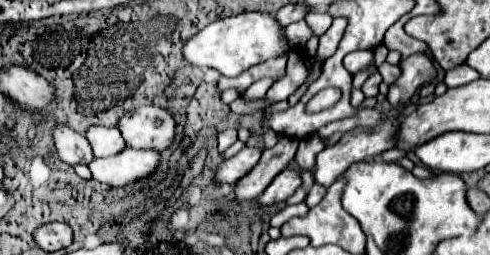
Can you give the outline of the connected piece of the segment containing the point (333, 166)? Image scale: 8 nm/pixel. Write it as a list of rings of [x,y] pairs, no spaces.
[[[387,121],[387,123],[381,123],[377,125],[375,129],[363,129],[363,127],[355,127],[351,131],[347,131],[339,143],[335,143],[333,147],[325,147],[319,155],[317,155],[317,161],[315,161],[315,169],[313,169],[313,177],[315,177],[315,183],[323,185],[323,187],[329,187],[339,175],[343,175],[349,165],[357,163],[357,161],[363,161],[363,159],[369,159],[369,157],[375,157],[391,147],[395,147],[395,139],[393,139],[393,133],[397,131],[399,127],[399,121]]]

